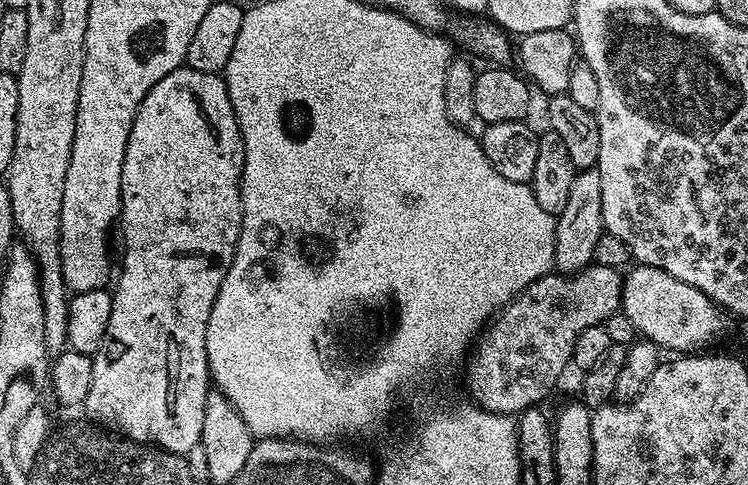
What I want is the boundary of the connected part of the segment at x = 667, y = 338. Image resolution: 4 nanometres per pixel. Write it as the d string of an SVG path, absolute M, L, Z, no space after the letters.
M645 264L627 269L620 306L643 339L653 340L661 350L668 351L669 348L672 354L692 354L703 349L700 348L703 344L714 343L729 320L720 305L706 298L702 290L678 282L678 278L666 274L666 270Z

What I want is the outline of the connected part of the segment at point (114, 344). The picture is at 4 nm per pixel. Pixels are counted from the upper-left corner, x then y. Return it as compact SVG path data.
M181 66L166 74L166 78L162 78L162 82L154 85L150 94L146 94L146 98L142 98L142 102L136 107L136 117L130 130L130 138L126 142L126 158L122 162L118 224L119 227L124 227L124 261L120 264L120 277L116 280L116 288L111 289L110 323L106 325L106 338L102 338L102 346L98 346L96 355L92 357L94 378L90 378L90 394L86 394L82 405L83 411L86 410L93 416L89 416L93 421L104 426L108 426L108 423L117 424L121 428L117 429L129 440L181 454L191 453L191 448L195 449L200 443L202 418L206 414L206 398L210 391L206 326L210 322L210 310L214 310L214 302L218 298L222 278L226 278L232 265L242 230L244 207L240 201L240 179L243 173L242 134L236 121L234 106L230 102L230 94L223 79L217 73Z

